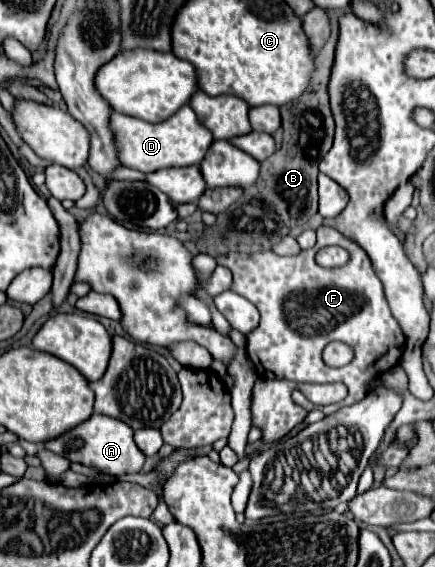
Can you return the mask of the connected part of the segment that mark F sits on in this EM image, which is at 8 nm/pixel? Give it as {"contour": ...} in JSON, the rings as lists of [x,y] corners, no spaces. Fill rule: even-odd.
{"contour":[[[320,226],[317,229],[316,246],[302,250],[298,256],[278,256],[274,252],[228,252],[216,256],[216,264],[228,266],[232,270],[234,286],[230,286],[230,290],[256,304],[260,312],[258,328],[254,328],[254,334],[246,334],[246,352],[250,358],[258,358],[264,370],[270,370],[276,378],[316,384],[340,382],[348,388],[348,396],[342,402],[330,406],[316,406],[300,392],[292,394],[292,400],[308,412],[322,410],[324,414],[332,414],[340,406],[362,400],[368,392],[368,382],[398,364],[406,346],[406,338],[390,314],[382,284],[372,270],[370,258],[358,244],[354,244],[344,234],[338,234],[330,226],[324,228],[324,234]],[[324,246],[346,248],[350,254],[346,266],[322,268],[314,256]],[[334,340],[350,344],[354,350],[352,362],[342,368],[330,368],[322,360],[324,346]]]}

